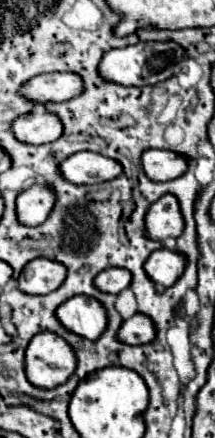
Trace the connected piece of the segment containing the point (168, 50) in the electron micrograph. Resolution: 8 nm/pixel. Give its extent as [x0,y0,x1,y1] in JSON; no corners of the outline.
[100,41,186,87]

